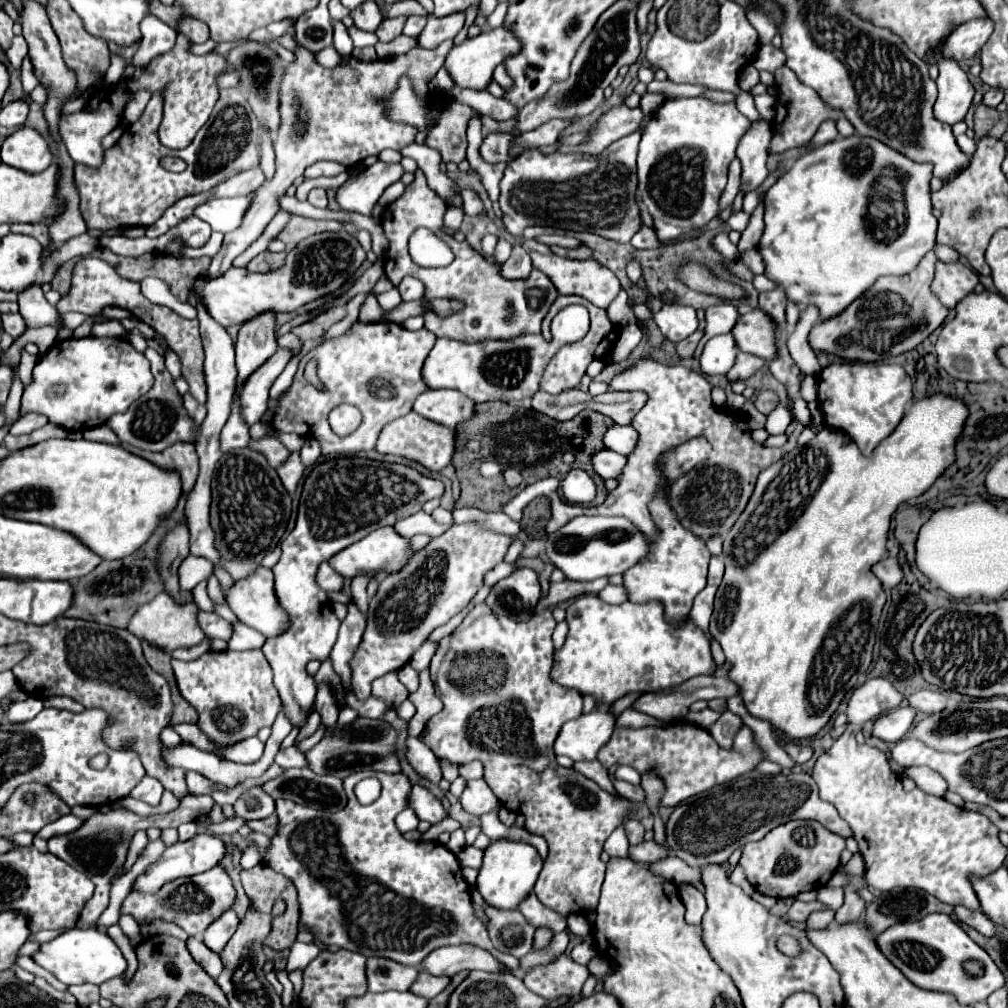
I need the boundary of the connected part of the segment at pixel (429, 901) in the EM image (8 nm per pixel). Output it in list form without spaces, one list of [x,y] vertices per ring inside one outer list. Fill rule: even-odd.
[[[364,771],[346,777],[344,789],[348,793],[348,805],[340,813],[324,813],[312,807],[294,805],[294,801],[288,799],[276,799],[280,829],[276,837],[272,837],[272,847],[264,861],[274,871],[290,877],[296,885],[300,903],[300,925],[326,945],[336,945],[360,955],[364,953],[364,957],[388,957],[412,967],[420,967],[426,955],[438,947],[472,943],[490,951],[510,969],[516,969],[518,959],[500,953],[492,945],[484,925],[474,917],[468,883],[462,877],[456,855],[440,843],[424,845],[422,841],[406,841],[398,831],[394,819],[408,807],[408,795],[412,789],[408,777],[404,773]],[[366,777],[376,777],[382,783],[382,795],[370,805],[358,803],[354,795],[356,783]]]

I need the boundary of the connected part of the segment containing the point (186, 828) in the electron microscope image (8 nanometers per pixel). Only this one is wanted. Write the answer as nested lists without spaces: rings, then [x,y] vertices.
[[[189,822],[182,824],[178,827],[178,841],[184,842],[188,839],[192,839],[197,833],[197,824],[195,822]]]

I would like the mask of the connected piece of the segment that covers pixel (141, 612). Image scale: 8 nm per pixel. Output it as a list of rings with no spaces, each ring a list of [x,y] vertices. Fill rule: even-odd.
[[[160,593],[156,595],[150,603],[142,605],[134,617],[128,623],[128,631],[132,635],[136,635],[138,639],[148,641],[150,645],[162,649],[164,653],[172,653],[174,649],[182,649],[182,647],[194,647],[200,645],[204,641],[200,627],[196,625],[196,605],[188,603],[188,605],[176,605],[172,601],[172,597],[168,597],[168,593]]]

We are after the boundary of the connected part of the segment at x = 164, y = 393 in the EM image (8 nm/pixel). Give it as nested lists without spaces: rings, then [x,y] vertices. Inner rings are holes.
[[[148,347],[144,351],[144,355],[152,365],[152,375],[156,379],[154,387],[146,395],[136,399],[128,407],[128,411],[112,415],[108,419],[108,425],[116,431],[120,441],[134,445],[138,449],[146,449],[146,451],[164,451],[168,445],[172,445],[176,441],[194,441],[198,427],[192,425],[192,421],[188,421],[186,409],[182,407],[182,397],[178,395],[174,381],[164,367],[164,355],[152,347]]]

